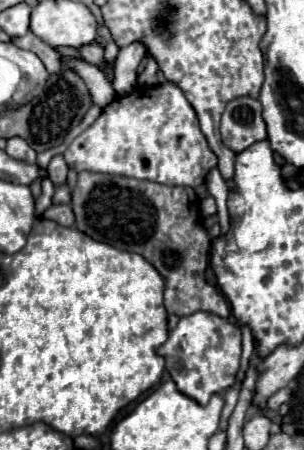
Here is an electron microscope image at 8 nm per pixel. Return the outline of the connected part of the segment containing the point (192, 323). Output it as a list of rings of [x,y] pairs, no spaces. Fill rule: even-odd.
[[[197,312],[189,318],[181,318],[177,328],[169,334],[167,342],[159,348],[159,354],[167,360],[167,370],[183,394],[197,398],[197,402],[209,402],[211,394],[227,392],[235,382],[241,358],[241,330],[233,322],[217,318],[215,314]]]

